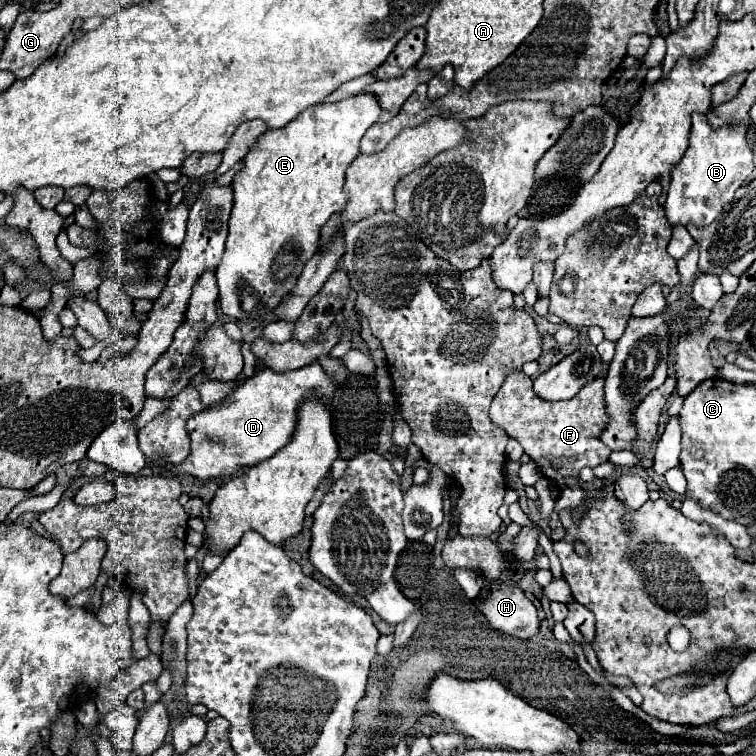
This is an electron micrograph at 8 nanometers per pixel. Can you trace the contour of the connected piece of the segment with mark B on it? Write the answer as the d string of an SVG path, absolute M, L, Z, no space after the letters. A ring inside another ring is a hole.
M712 107L706 113L692 115L690 145L678 165L674 165L674 169L670 171L670 189L664 203L670 225L710 225L720 213L722 205L734 199L734 191L748 181L754 169L752 149L748 147L746 139L748 127L742 121L734 125L712 127L708 119L710 111Z

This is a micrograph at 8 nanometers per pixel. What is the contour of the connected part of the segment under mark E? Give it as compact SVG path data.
M354 95L338 103L320 103L304 109L294 121L282 129L270 129L258 137L248 155L244 169L234 177L234 207L230 215L230 231L226 251L216 269L220 309L246 325L264 329L278 321L274 309L286 299L286 293L300 277L304 263L318 249L318 237L328 219L346 207L344 177L348 165L360 153L358 145L362 135L380 117L380 105L372 95Z

